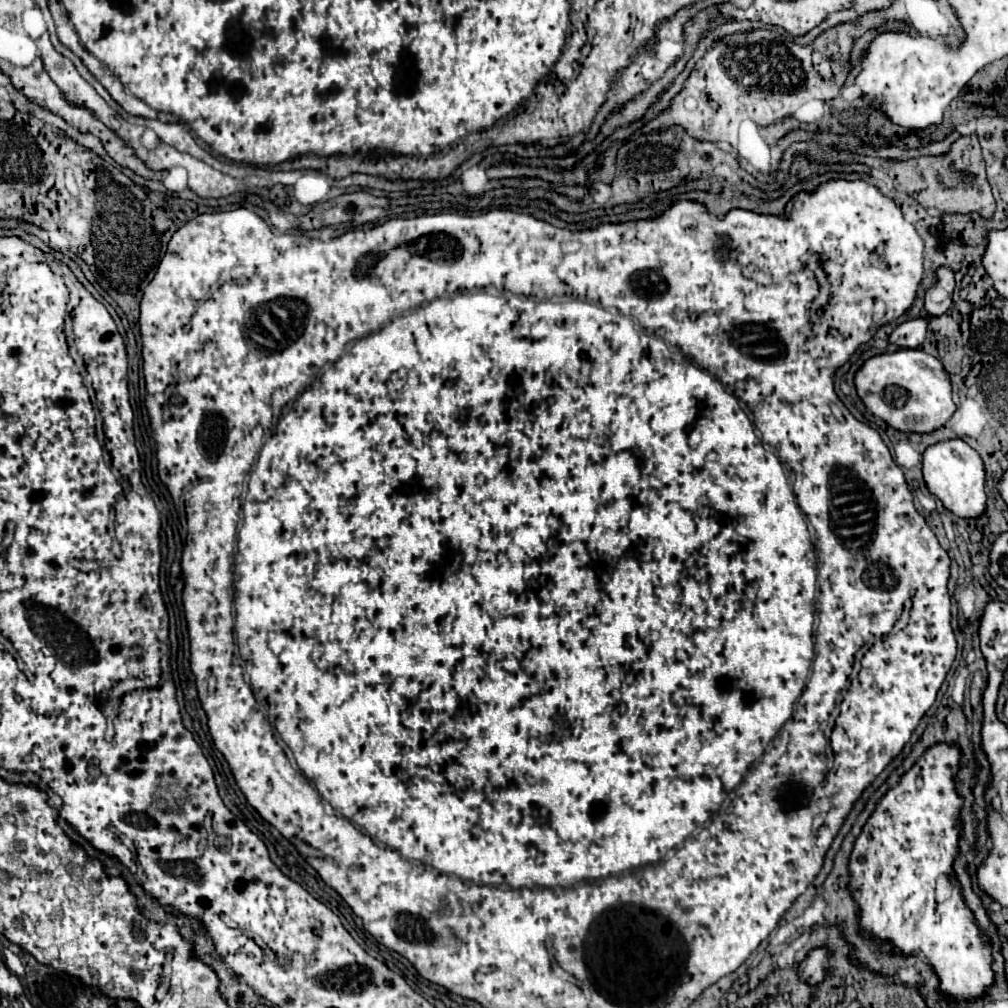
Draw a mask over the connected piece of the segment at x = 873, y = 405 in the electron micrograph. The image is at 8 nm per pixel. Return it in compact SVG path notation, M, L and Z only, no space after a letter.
M899 349L869 359L855 375L855 385L865 407L893 429L905 433L931 433L955 413L949 373L941 361L921 349Z

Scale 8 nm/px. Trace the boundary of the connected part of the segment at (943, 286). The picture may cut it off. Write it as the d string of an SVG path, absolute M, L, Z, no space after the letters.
M941 271L941 281L925 293L925 309L931 315L943 315L953 303L953 289L955 289L955 275L951 271Z

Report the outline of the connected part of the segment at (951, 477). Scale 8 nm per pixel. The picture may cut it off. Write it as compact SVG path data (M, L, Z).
M951 439L931 445L923 455L923 477L929 491L937 499L941 499L945 509L949 509L953 515L971 519L971 517L981 517L985 513L987 509L985 465L979 453L963 439Z

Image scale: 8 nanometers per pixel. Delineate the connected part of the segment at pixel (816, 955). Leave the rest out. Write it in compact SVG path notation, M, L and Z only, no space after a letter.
M819 947L819 949L813 949L807 959L801 963L801 977L815 985L815 983L821 983L825 977L827 977L827 967L825 967L825 961L827 961L827 955L829 951L825 947Z

